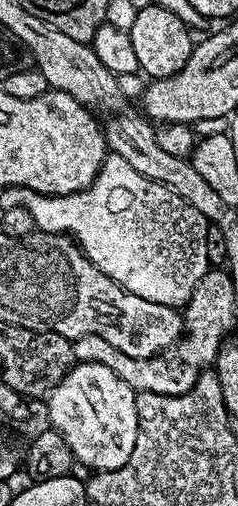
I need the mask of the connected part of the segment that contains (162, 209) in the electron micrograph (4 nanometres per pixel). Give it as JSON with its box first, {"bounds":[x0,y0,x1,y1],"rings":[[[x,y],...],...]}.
{"bounds":[21,153,211,309],"rings":[[[113,153],[107,154],[106,159],[102,163],[102,167],[98,171],[98,176],[92,181],[92,185],[84,188],[83,191],[77,191],[71,195],[41,195],[35,191],[23,190],[21,195],[21,206],[28,209],[34,226],[39,232],[52,235],[67,234],[71,236],[74,242],[82,248],[83,253],[90,258],[108,278],[116,281],[128,293],[136,293],[136,297],[144,297],[144,301],[156,301],[156,305],[168,305],[169,307],[179,309],[185,308],[186,303],[192,297],[192,289],[196,289],[196,285],[205,277],[207,271],[211,270],[211,265],[208,261],[208,245],[206,244],[208,229],[211,224],[207,223],[204,213],[200,213],[200,209],[188,205],[188,201],[184,201],[184,197],[172,193],[172,189],[168,189],[164,185],[160,185],[156,181],[152,181],[148,177],[136,173],[136,169],[132,169],[132,165],[128,165],[128,161],[124,161],[124,157],[120,157],[119,155]]]}

